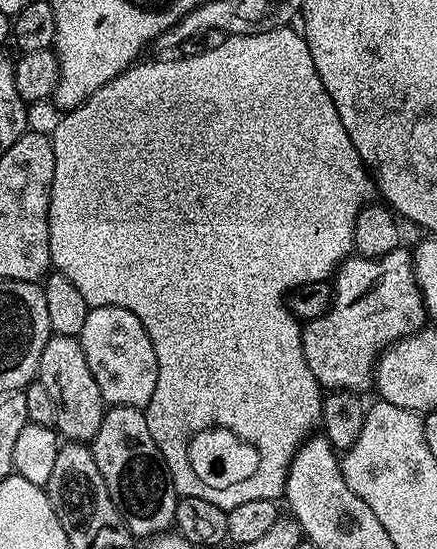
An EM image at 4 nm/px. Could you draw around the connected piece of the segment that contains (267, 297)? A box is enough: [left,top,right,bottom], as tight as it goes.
[49,25,373,504]

